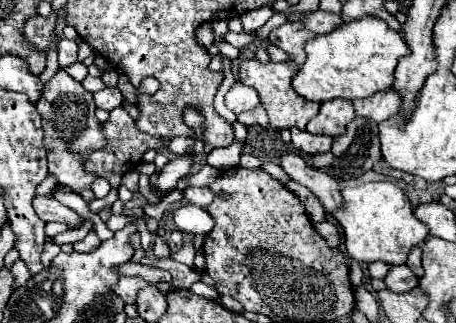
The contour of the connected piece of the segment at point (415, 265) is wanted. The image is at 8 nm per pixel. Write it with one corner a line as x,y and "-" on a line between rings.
415,247
409,253
406,265
408,265
412,271
419,277
424,275
424,269
422,268
422,248

